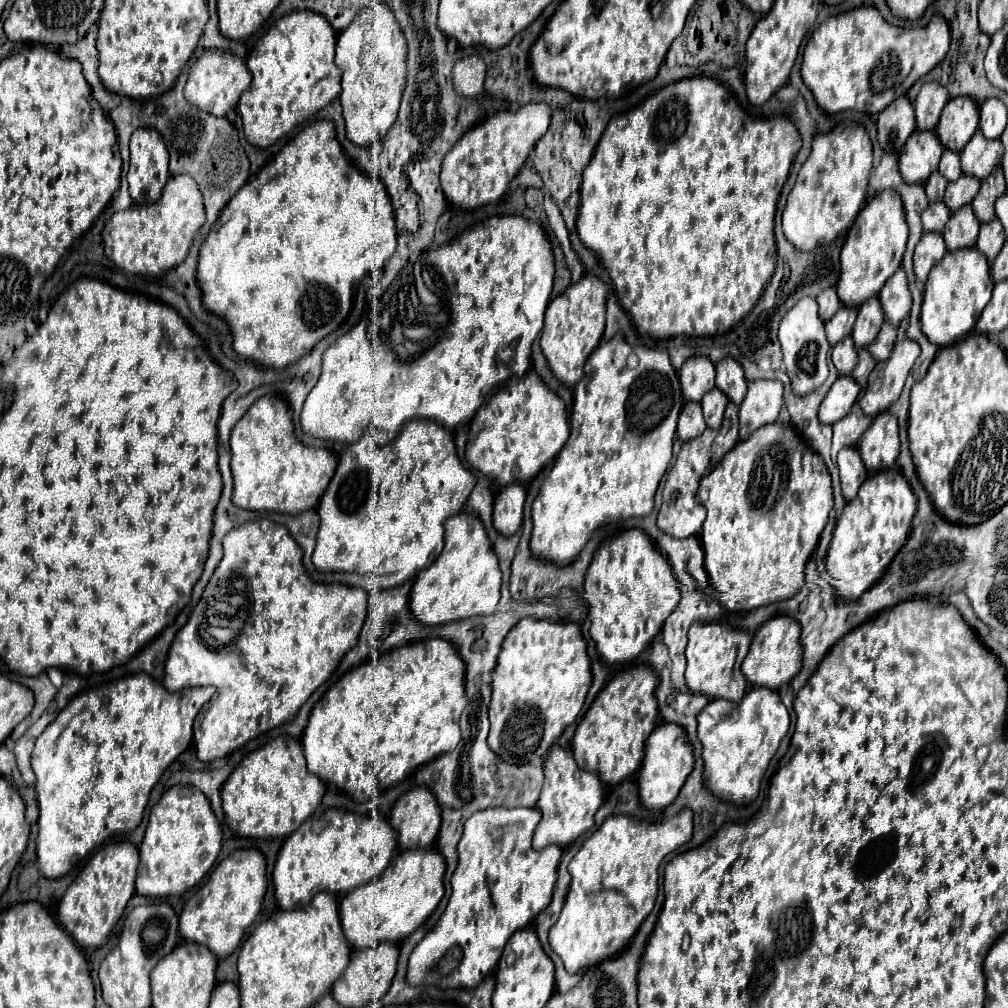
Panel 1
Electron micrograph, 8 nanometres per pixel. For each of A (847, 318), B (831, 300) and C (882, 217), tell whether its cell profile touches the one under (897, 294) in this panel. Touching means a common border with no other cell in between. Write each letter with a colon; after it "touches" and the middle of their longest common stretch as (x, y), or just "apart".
A: apart
B: apart
C: touches (887, 279)

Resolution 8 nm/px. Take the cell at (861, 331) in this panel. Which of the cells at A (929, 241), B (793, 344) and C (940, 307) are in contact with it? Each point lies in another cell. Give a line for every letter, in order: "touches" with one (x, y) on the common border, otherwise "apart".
A: apart
B: apart
C: apart

